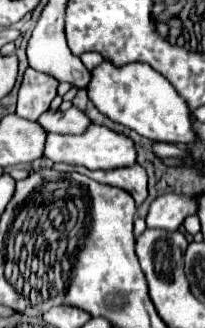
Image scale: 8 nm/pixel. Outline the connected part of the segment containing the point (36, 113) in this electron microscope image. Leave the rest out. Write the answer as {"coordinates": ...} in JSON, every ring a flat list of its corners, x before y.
{"coordinates":[[28,67,23,74,17,98,17,114,25,120,37,120,57,96,57,80]]}

